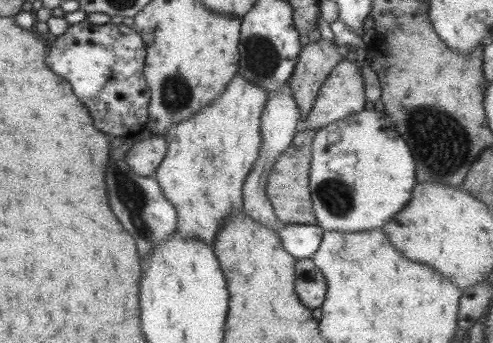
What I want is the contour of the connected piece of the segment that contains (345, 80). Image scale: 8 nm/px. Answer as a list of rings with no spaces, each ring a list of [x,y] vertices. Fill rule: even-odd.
[[[343,58],[327,76],[322,88],[319,88],[319,93],[315,97],[315,102],[313,102],[313,106],[311,106],[311,110],[307,114],[308,116],[301,120],[303,124],[299,127],[299,130],[319,130],[323,126],[345,119],[351,114],[361,112],[365,102],[361,69],[355,62]]]

